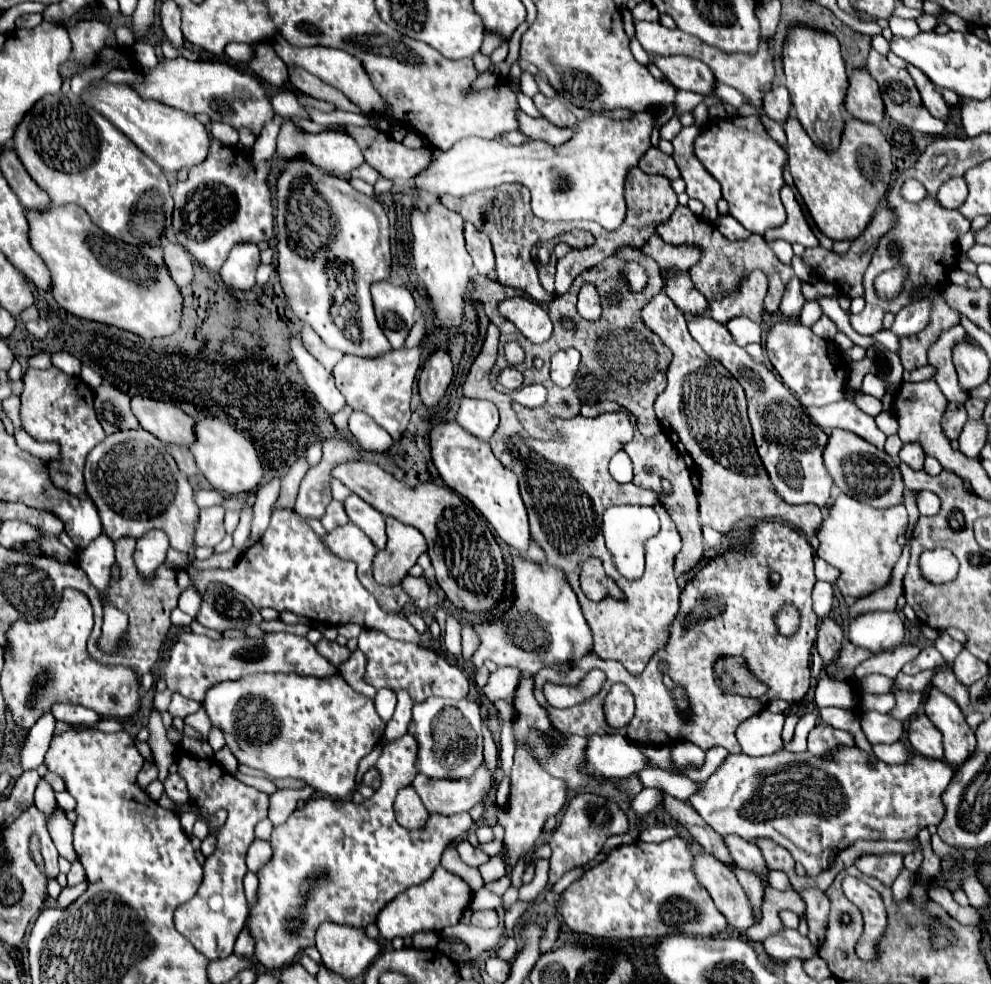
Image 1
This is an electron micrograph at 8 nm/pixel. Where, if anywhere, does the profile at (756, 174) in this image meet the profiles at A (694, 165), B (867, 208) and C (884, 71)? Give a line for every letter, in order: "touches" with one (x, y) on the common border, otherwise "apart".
A: touches (705, 167)
B: touches (787, 156)
C: apart

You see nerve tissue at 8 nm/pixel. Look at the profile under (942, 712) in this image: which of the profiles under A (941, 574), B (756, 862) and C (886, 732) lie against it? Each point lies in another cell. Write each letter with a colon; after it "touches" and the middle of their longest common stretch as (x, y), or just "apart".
A: apart
B: apart
C: apart

